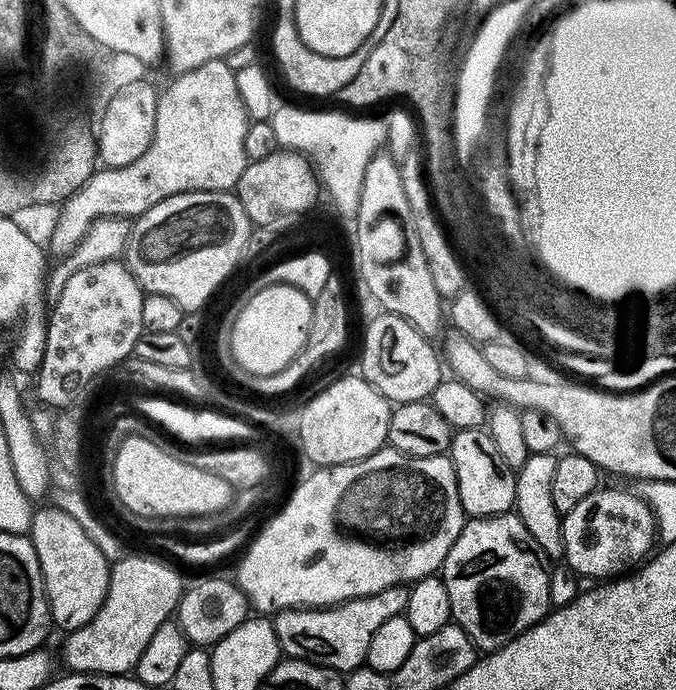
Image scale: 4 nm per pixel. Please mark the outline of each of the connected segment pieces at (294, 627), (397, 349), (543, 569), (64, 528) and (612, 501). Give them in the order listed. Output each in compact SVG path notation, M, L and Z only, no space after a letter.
M387 588L362 598L333 604L331 608L285 608L271 617L278 634L281 653L294 660L314 662L347 674L361 667L368 659L374 634L390 618L401 615L408 605L408 588Z
M380 314L364 332L360 374L394 404L429 399L439 386L442 360L431 348L429 337L422 335L400 316Z
M515 514L469 519L458 534L454 546L450 546L450 554L446 554L442 569L446 594L450 594L452 620L462 630L466 630L473 644L484 654L496 652L518 638L518 634L530 630L530 626L544 620L552 608L551 577L549 557L545 556L542 546L534 542L534 534L526 530L524 523Z
M55 506L37 507L33 511L30 539L42 566L53 625L63 630L81 628L94 618L94 614L98 614L106 598L110 563L78 522Z
M601 487L594 494L582 498L582 502L574 506L574 510L563 513L562 523L564 525L563 559L567 567L581 578L619 577L635 569L653 551L652 543L657 543L658 540L656 519L651 506L644 501L643 495L636 493L635 496L624 488Z

